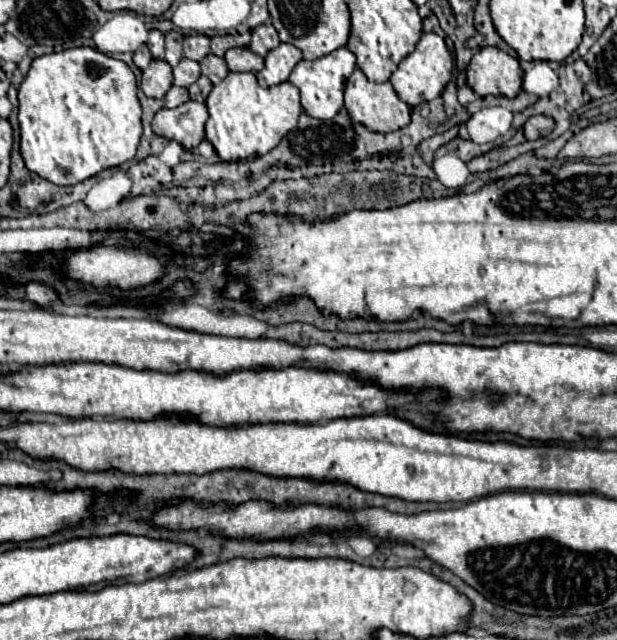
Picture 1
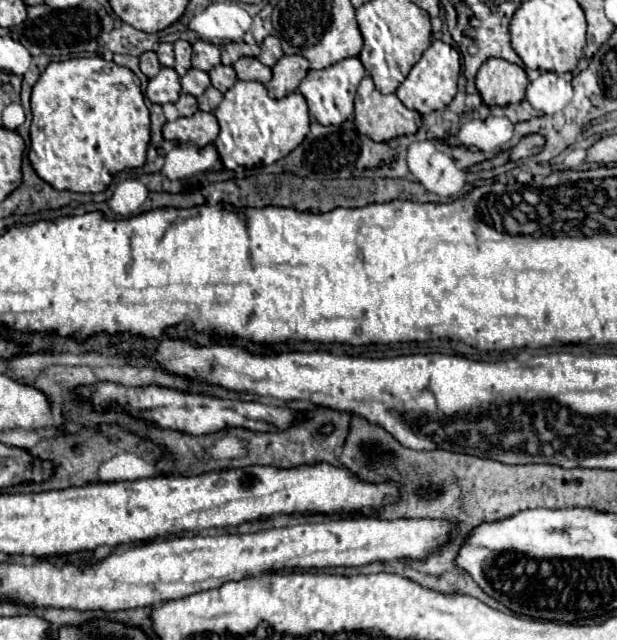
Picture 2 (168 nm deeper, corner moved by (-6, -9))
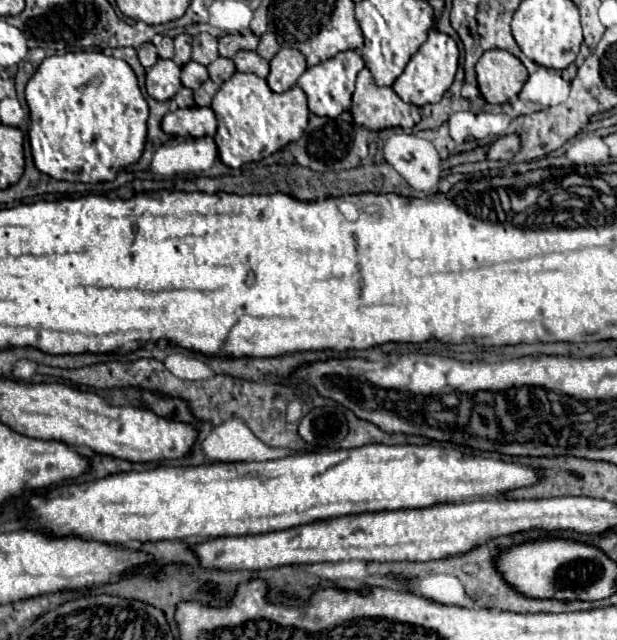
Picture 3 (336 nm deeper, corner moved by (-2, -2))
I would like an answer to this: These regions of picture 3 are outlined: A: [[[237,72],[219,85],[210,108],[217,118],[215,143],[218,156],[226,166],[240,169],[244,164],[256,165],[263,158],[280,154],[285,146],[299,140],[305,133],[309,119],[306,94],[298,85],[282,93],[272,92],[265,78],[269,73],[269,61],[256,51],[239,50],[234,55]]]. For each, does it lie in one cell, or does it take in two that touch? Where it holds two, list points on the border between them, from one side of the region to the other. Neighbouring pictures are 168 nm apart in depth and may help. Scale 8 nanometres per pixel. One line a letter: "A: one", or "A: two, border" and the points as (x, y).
A: two, border (237, 71), (255, 73), (264, 79)

